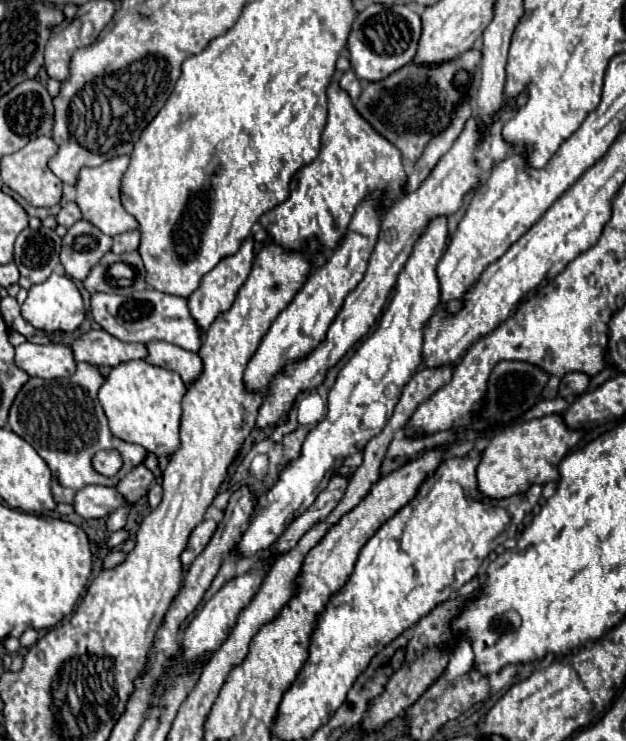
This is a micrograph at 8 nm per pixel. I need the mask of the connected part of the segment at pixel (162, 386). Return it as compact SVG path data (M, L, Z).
M127 361L111 369L99 389L99 401L115 437L127 443L143 445L149 453L161 457L173 455L179 447L181 399L185 391L187 387L175 371L151 365L147 361Z

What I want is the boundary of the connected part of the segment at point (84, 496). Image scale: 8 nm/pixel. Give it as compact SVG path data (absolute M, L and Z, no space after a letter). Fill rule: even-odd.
M89 485L75 495L75 511L85 519L99 519L113 513L117 507L125 507L127 501L115 487Z

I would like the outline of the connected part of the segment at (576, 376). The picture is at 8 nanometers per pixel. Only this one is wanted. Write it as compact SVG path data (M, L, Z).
M569 373L565 375L565 379L561 379L559 385L559 395L565 399L573 399L577 395L581 395L589 385L589 377L585 373Z

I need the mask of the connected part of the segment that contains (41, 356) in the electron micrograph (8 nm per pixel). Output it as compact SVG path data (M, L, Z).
M25 341L23 345L15 347L15 363L31 377L41 379L69 377L77 367L73 351L61 343L33 345Z

